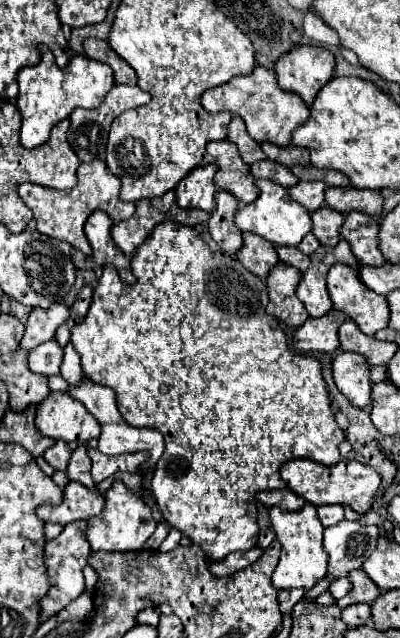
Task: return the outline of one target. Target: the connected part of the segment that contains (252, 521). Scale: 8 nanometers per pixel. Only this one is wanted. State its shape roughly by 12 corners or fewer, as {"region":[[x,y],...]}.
{"region":[[160,223],[103,267],[82,373],[166,451],[212,561],[256,493],[340,461],[322,365],[266,283]]}

